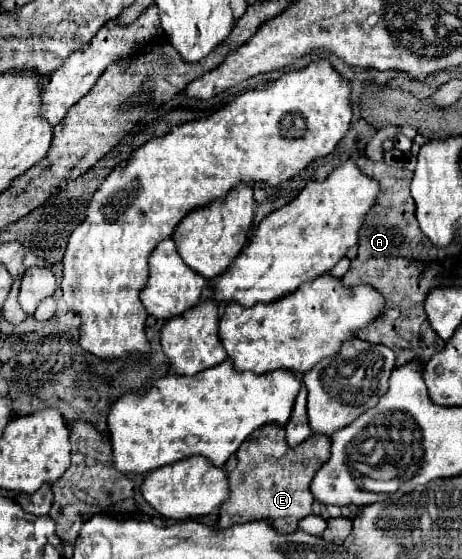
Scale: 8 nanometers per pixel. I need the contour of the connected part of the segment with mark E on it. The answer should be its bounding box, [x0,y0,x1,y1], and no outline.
[219,426,329,534]

